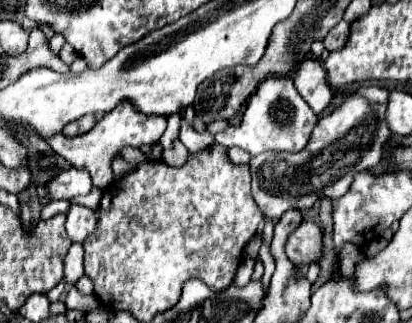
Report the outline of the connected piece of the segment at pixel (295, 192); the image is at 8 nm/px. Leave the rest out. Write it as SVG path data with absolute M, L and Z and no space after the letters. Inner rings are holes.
M353 93L345 103L333 109L331 115L321 117L303 151L265 151L251 159L251 175L255 177L253 199L263 213L263 221L259 224L257 234L261 235L267 221L279 219L289 209L303 211L313 207L315 201L323 197L333 199L345 195L355 173L379 165L383 147L391 139L385 111L387 105L369 103L365 101L365 97ZM325 125L329 125L329 129Z

